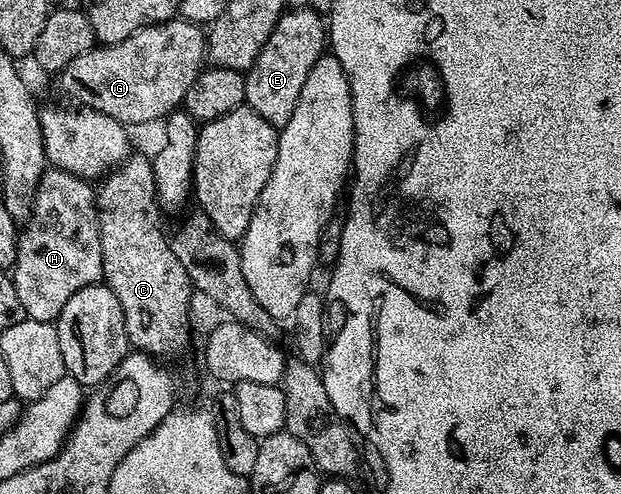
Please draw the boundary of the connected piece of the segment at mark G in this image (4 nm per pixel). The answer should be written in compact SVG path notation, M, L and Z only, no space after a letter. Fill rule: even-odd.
M176 18L173 20L167 20L163 24L150 24L145 26L141 30L137 30L133 34L129 34L129 38L125 38L121 42L116 44L104 44L102 46L96 46L91 49L90 52L81 54L77 58L73 58L73 62L69 62L64 66L63 71L58 73L57 80L59 80L59 88L67 96L72 96L76 105L84 108L92 108L98 112L104 112L109 114L109 118L117 118L117 122L126 124L128 126L134 126L134 124L151 124L154 120L162 121L164 118L171 115L182 105L186 92L189 91L189 86L193 86L193 82L197 78L197 74L202 72L205 67L205 61L207 60L207 38L204 29L200 25L192 24L189 20L182 18Z

